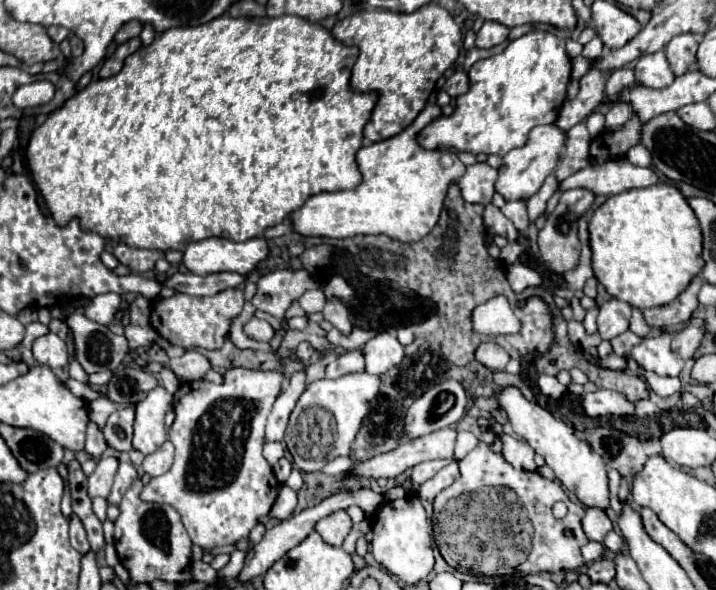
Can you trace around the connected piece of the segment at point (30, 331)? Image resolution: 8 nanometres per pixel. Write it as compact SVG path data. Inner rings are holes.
M28 323L26 325L26 335L24 335L24 339L22 339L22 345L26 347L26 349L30 349L32 347L32 341L34 339L38 339L38 337L42 337L42 335L46 335L48 333L48 327L46 325L42 325L42 323Z

